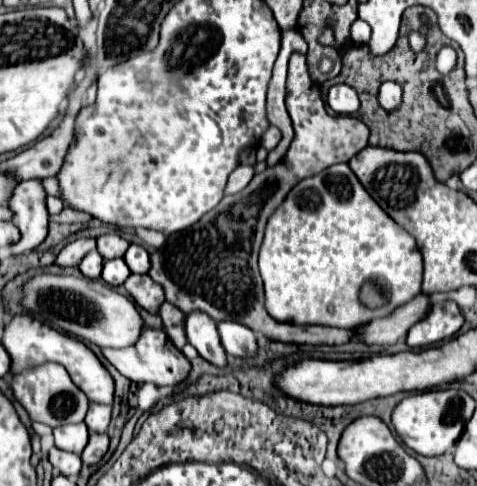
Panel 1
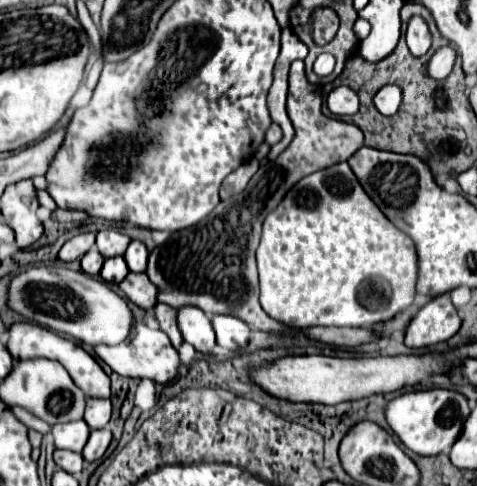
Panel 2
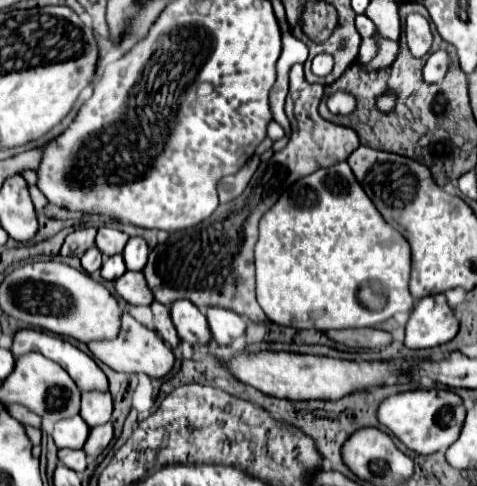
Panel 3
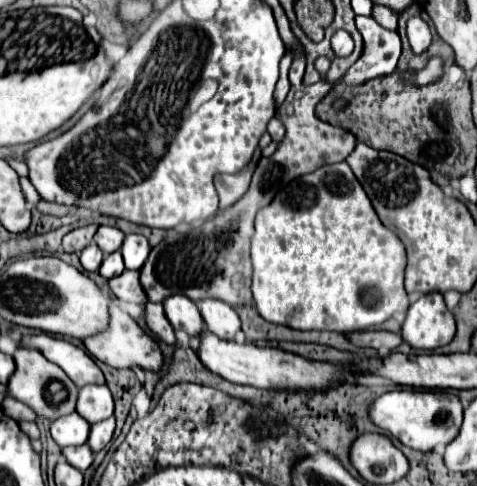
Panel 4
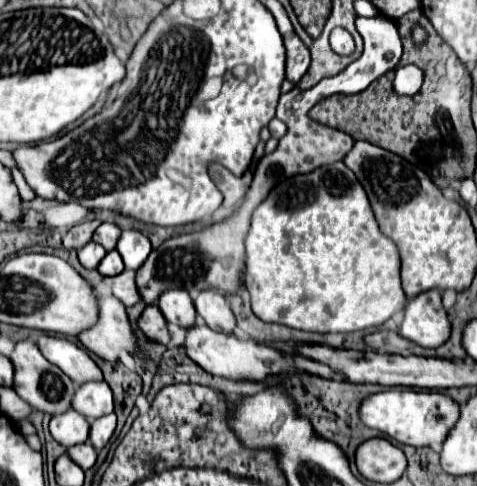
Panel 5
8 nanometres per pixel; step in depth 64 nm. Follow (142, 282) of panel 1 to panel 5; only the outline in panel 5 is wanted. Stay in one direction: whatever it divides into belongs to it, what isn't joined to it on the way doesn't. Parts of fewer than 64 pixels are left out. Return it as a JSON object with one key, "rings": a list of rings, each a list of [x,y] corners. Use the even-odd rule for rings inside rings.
{"rings":[[[124,270],[124,272],[118,274],[118,276],[112,276],[112,278],[104,276],[104,278],[102,278],[102,282],[112,288],[112,294],[114,294],[118,300],[122,300],[128,308],[134,306],[134,304],[140,300],[140,294],[138,294],[136,284],[134,284],[134,274],[136,274],[136,272],[132,272],[132,270]]]}

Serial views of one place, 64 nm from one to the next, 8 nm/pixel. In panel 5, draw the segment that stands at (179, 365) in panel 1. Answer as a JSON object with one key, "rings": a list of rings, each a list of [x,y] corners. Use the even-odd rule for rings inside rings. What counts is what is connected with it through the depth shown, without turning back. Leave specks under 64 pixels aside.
{"rings":[[[94,290],[94,296],[98,302],[98,320],[92,328],[80,332],[78,340],[86,346],[86,350],[104,360],[118,360],[120,350],[134,354],[136,338],[128,324],[126,306],[118,298],[104,296],[98,290]]]}

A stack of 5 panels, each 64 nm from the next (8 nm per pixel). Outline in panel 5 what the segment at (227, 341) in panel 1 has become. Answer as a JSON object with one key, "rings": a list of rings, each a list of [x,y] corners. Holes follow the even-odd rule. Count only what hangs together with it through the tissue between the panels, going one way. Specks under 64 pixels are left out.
{"rings":[[[214,288],[200,290],[194,298],[194,308],[198,316],[210,326],[216,328],[216,332],[234,332],[236,320],[234,314],[226,302],[226,298],[216,292]]]}

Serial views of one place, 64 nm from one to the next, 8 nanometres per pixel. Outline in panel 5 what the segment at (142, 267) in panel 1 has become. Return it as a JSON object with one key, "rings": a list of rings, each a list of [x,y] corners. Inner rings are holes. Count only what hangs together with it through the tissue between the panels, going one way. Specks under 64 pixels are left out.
{"rings":[[[124,230],[116,244],[116,250],[122,256],[128,270],[138,270],[148,258],[152,246],[150,246],[150,240],[142,232]]]}

